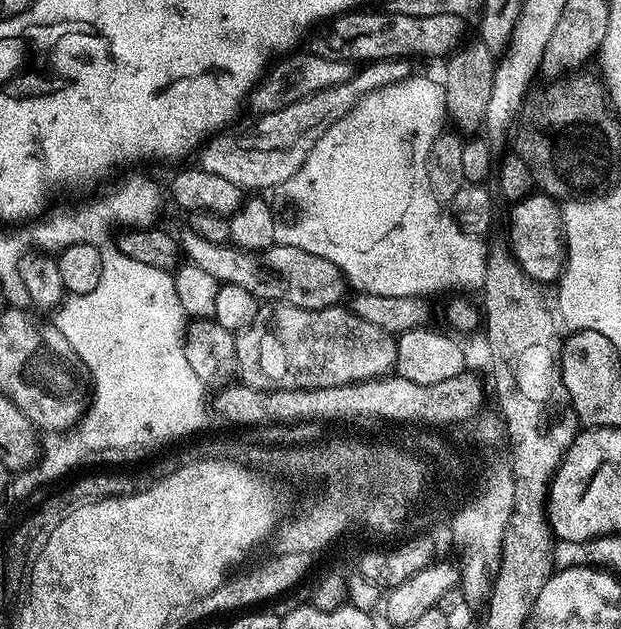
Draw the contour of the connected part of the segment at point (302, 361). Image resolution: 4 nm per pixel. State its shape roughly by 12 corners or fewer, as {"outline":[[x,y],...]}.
{"outline":[[340,304],[259,305],[234,334],[254,390],[389,375],[396,338]]}

